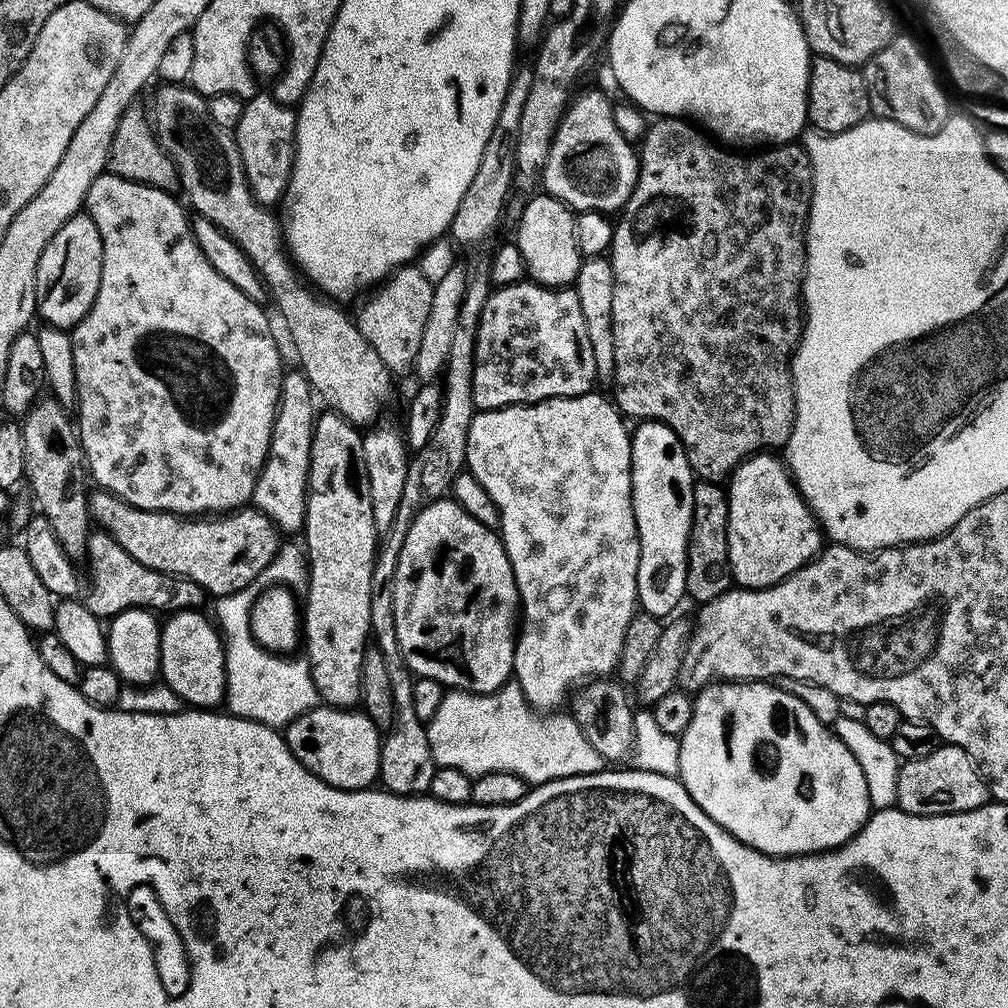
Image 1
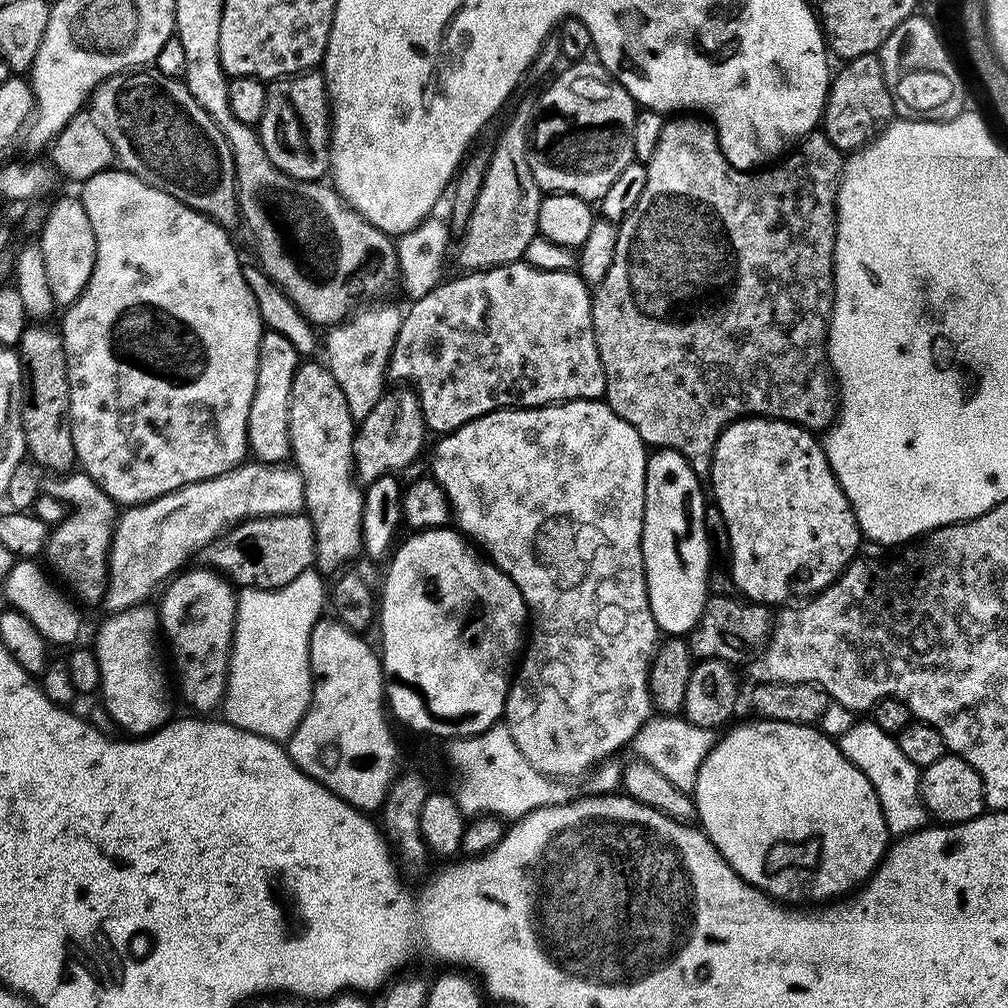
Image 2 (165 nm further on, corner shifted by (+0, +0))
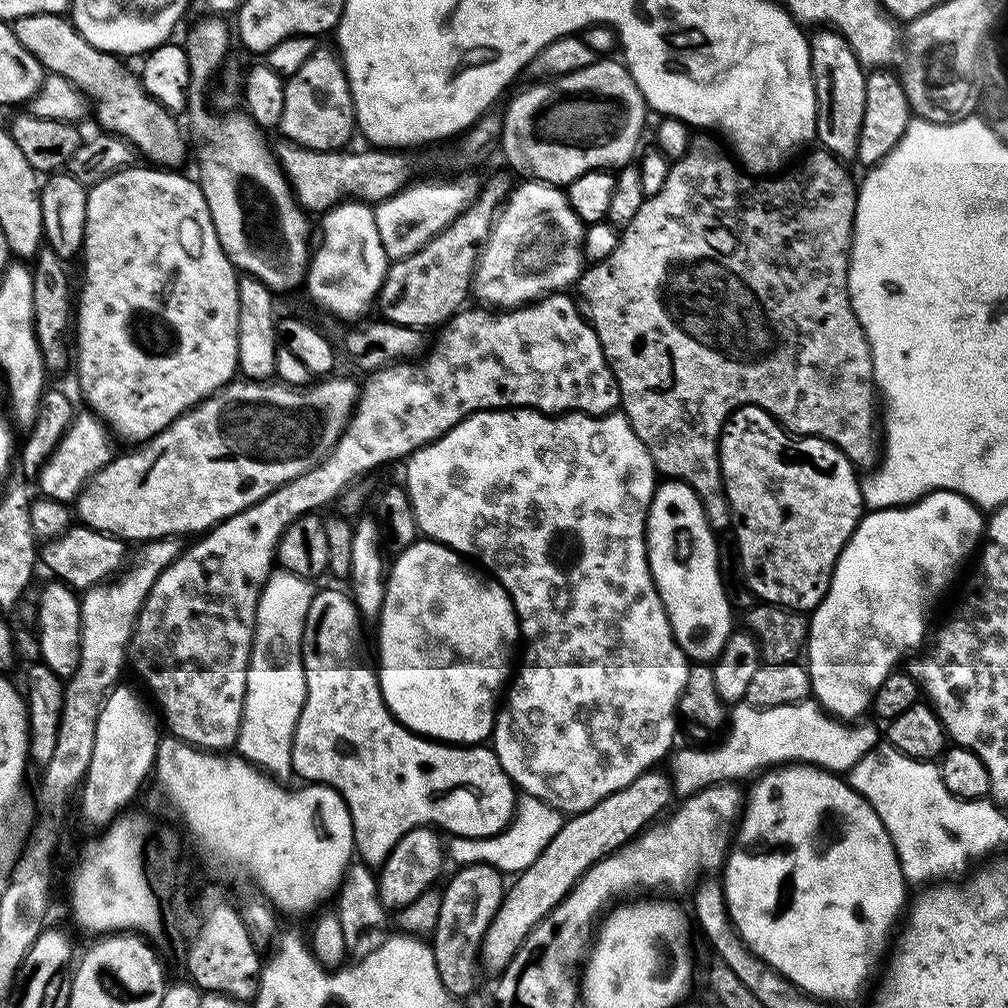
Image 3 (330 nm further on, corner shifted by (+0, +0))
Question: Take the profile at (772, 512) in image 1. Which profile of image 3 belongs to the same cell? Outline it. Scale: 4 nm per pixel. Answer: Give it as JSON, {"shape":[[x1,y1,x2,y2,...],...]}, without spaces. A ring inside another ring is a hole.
{"shape":[[752,405,736,408,728,416,728,421,724,423,724,429,720,432,720,469,724,479,723,495,728,496,728,504,732,507,733,514,736,515,734,543,744,583,756,595,757,601,775,604,780,608,791,609,801,614,811,613,812,609,816,608,827,594,832,581,832,571,836,569,838,558,842,554,846,542,854,534,860,517,866,511,866,505,860,493,861,477,858,475,857,469,848,461,848,455,842,449,835,448,828,440,822,439,821,436,797,436,781,428,770,413]]}

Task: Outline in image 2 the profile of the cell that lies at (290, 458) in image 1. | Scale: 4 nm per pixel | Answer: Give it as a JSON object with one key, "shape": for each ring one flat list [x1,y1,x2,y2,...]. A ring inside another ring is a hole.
{"shape":[[265,331,258,352,258,382,254,390,254,402,250,402,248,419,248,451,261,464,283,465,292,455,291,386,301,363,300,352,294,350,294,345,287,338,282,338,282,334,277,332]]}

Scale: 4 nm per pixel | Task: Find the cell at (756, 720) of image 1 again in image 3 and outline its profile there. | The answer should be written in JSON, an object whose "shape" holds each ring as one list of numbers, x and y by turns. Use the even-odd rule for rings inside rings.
{"shape":[[785,764,765,771,755,781,752,789,747,789,746,803,734,832,734,847,728,853,728,859,722,869,722,887,724,897,728,903,728,913,732,925,754,955,762,958,774,970,778,970,793,986,801,992,825,1002,833,1000,836,1004,852,1004,864,992,876,963,885,955,889,947,888,935,896,924,896,919,901,919,909,899,904,879,904,871,900,865,898,854,894,850,894,842,890,834,886,834,886,826,882,826,882,818,874,814,874,806,866,802,847,782,837,773,828,772,824,768,816,768,812,764]]}

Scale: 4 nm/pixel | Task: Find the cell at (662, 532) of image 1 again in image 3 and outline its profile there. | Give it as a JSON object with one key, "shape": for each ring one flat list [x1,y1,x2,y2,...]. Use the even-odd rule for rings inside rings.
{"shape":[[665,479,657,483,656,493,648,507,648,565,656,583,662,606,668,615,672,636,684,651,689,661,715,662,727,638,734,631,732,625,733,605,724,589,721,557,718,555,717,537,712,537,712,528,708,525,708,516,704,513,701,497,689,484,680,480]]}

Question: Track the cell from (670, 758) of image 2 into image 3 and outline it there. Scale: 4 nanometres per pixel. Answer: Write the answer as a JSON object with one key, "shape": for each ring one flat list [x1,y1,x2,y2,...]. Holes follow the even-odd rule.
{"shape":[[812,698,797,704,769,708,755,708,741,702,731,709,726,725,728,737,717,748,684,748,671,757,670,779,675,791,687,798,701,788,740,782,743,776,755,777,765,770,785,764,812,764,828,772,847,774,881,743,881,729,879,732,875,723,864,723,851,724,829,716]]}

